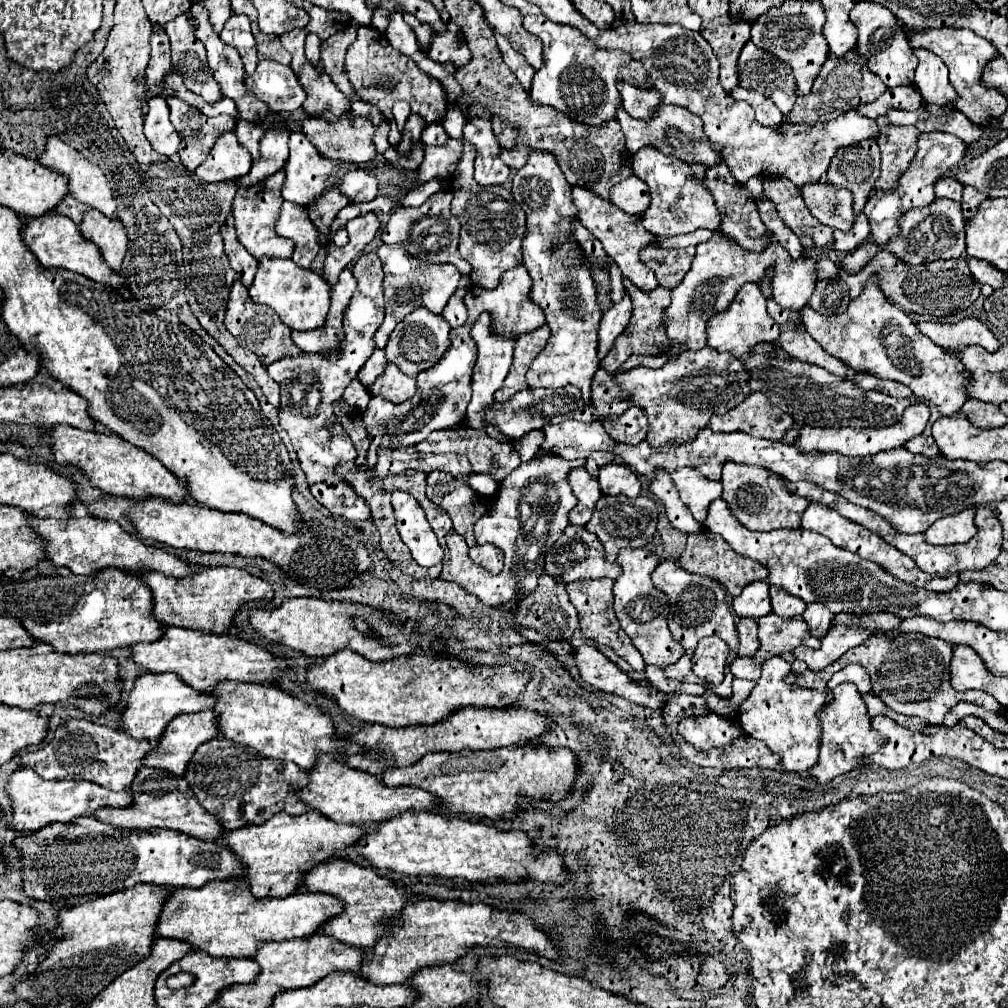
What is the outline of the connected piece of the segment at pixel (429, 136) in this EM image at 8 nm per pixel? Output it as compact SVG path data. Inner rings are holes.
M432 122L432 124L426 124L424 132L422 132L422 142L424 144L438 144L438 146L444 146L448 144L450 136L444 132L442 124L440 122Z

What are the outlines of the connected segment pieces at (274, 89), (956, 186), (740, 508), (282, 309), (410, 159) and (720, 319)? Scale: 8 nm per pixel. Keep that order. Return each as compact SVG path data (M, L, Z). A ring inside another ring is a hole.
M260 60L256 72L244 82L246 88L254 92L258 100L266 102L272 112L294 112L302 108L302 102L306 100L306 92L292 68L278 62Z
M940 178L936 182L936 196L938 198L960 200L962 198L962 184L956 178Z
M726 462L722 470L722 500L728 504L730 512L750 530L776 530L776 528L800 528L800 520L804 510L808 508L808 500L790 494L780 476L764 470L760 466L746 466L736 462Z
M262 258L254 284L250 286L252 300L270 306L292 330L312 330L326 322L330 310L330 290L330 284L322 276L282 258Z
M388 148L388 150L384 152L384 158L390 160L390 162L392 162L398 170L402 170L402 172L414 170L416 164L420 164L420 160L422 160L422 148L412 148L412 152L410 152L408 156L400 156L394 148Z
M744 284L736 292L728 310L724 310L708 320L706 334L708 334L708 346L712 346L718 352L730 352L738 360L744 360L748 348L752 348L754 344L774 342L778 336L778 328L776 328L776 322L766 312L766 300L764 300L758 284Z

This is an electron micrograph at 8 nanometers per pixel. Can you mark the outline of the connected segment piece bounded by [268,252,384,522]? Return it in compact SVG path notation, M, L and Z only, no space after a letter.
M364 252L358 256L354 268L352 268L352 274L354 278L358 280L358 288L344 312L344 356L336 362L330 362L330 360L324 360L322 356L308 356L308 354L300 354L300 356L294 356L294 358L280 358L276 362L272 362L268 366L268 374L272 380L276 380L282 388L282 404L280 404L280 426L288 432L290 440L292 440L292 446L298 454L298 460L300 460L300 466L306 474L306 480L310 484L310 492L312 496L322 504L326 506L334 516L340 516L348 522L364 522L364 520L370 520L372 518L372 512L370 512L370 506L368 502L358 496L350 486L342 484L336 476L334 476L334 466L342 464L342 462L350 462L356 458L356 450L350 442L350 436L344 432L340 420L336 418L332 406L334 402L338 402L342 398L342 392L344 388L356 378L358 370L364 366L364 362L368 360L368 356L372 354L372 348L374 348L374 332L380 328L382 320L384 320L384 296L382 296L382 264L380 264L380 258L376 256L376 252Z

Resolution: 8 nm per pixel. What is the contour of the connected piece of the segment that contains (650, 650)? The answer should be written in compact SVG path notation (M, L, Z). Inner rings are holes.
M648 548L638 550L622 550L618 552L616 562L622 566L622 576L614 584L614 612L620 620L620 628L626 632L626 636L632 640L634 648L640 650L646 664L654 664L658 668L666 668L668 664L674 664L682 654L684 648L672 638L668 626L666 626L666 614L668 614L668 598L654 588L650 574L658 566L658 556Z

